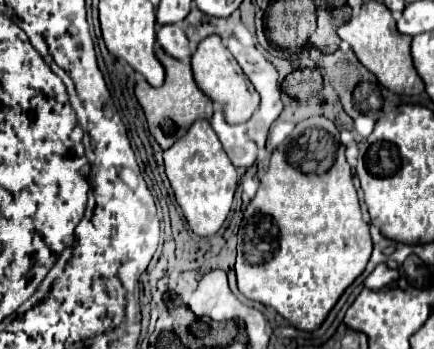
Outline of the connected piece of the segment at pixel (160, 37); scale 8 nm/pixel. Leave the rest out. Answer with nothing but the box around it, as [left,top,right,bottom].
[157,25,191,61]

